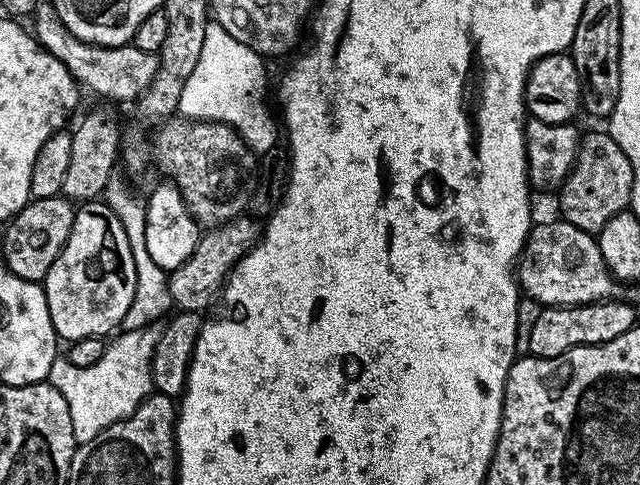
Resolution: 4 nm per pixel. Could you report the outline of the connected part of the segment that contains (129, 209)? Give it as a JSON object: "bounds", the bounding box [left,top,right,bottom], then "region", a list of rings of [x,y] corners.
{"bounds":[104,177,174,331],"region":[[[115,177],[108,181],[104,202],[110,206],[112,213],[116,213],[116,217],[120,217],[120,225],[124,225],[124,233],[128,233],[128,245],[132,245],[132,261],[136,261],[136,293],[132,297],[132,305],[128,305],[128,313],[124,313],[121,326],[122,331],[135,331],[153,327],[159,321],[165,320],[171,314],[174,302],[168,289],[167,271],[160,269],[160,265],[156,265],[156,261],[152,261],[152,256],[148,254],[148,244],[146,234],[144,234],[147,204],[144,202],[143,196],[141,199],[125,183],[127,180],[121,178]]]}

